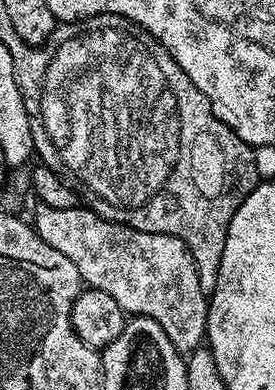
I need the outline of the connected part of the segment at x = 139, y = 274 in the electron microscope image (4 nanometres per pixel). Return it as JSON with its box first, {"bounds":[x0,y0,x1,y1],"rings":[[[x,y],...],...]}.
{"bounds":[31,204,209,356],"rings":[[[42,204],[37,208],[31,217],[33,229],[79,268],[86,287],[115,296],[115,304],[126,315],[155,320],[182,356],[188,356],[206,341],[209,299],[199,288],[199,272],[195,272],[195,260],[183,240],[109,222],[92,208],[64,210]]]}

